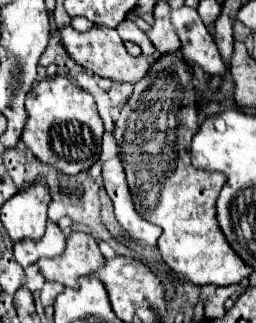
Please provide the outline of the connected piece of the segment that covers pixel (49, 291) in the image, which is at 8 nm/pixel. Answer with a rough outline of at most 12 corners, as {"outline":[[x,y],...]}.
{"outline":[[46,281],[40,291],[42,307],[50,307],[64,285]]}

